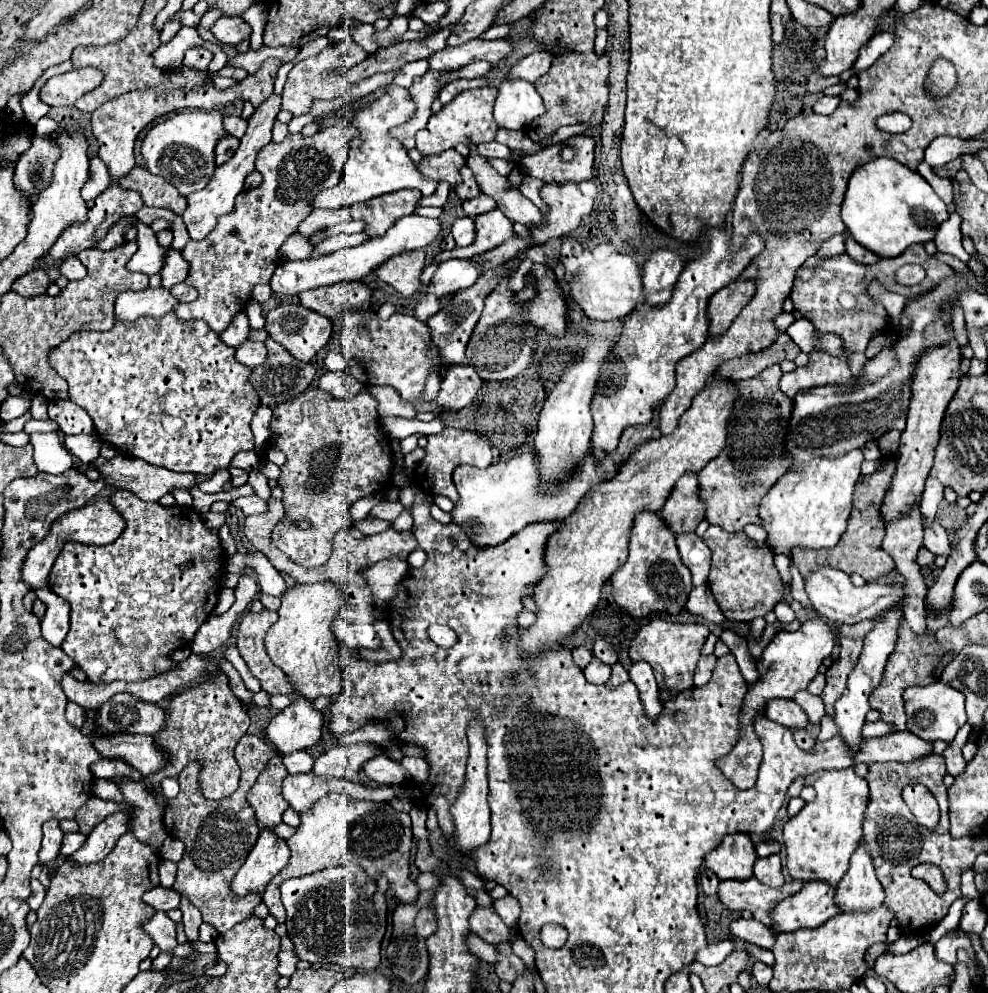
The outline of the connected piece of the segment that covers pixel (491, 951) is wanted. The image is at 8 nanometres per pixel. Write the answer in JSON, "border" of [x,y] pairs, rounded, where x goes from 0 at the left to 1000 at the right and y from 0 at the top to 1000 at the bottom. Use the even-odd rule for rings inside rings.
{"border":[[[476,942],[474,954],[476,954],[476,956],[482,960],[482,964],[486,964],[488,968],[492,968],[492,970],[496,970],[496,972],[502,972],[502,968],[504,968],[504,958],[502,958],[498,952],[486,948],[486,944]]]}

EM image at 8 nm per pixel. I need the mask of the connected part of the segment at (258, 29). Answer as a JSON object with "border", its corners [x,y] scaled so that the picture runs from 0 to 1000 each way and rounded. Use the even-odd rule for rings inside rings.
{"border":[[[261,1],[253,9],[247,11],[245,19],[255,27],[255,37],[253,37],[253,49],[263,49],[265,47],[265,31],[269,25],[269,13],[271,13],[271,4]]]}

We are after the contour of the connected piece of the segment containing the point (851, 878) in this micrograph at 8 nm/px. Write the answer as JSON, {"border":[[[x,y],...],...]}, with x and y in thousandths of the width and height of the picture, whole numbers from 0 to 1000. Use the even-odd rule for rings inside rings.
{"border":[[[870,849],[860,865],[858,879],[850,885],[846,897],[846,911],[850,911],[854,919],[860,919],[891,913],[893,907],[895,895],[887,885],[883,863],[879,861],[874,849]]]}

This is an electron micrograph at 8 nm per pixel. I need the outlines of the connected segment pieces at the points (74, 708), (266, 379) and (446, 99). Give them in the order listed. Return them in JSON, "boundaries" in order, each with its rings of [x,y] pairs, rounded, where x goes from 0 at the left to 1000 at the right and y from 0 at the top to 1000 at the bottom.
{"boundaries":[[[[69,708],[69,712],[67,712],[67,724],[69,724],[71,730],[83,734],[83,730],[85,730],[85,726],[87,726],[85,712],[81,712],[81,710],[77,710],[77,708]]],[[[287,349],[271,353],[271,364],[257,372],[255,388],[259,390],[265,408],[277,410],[302,400],[320,380],[318,366],[300,364]]],[[[482,78],[482,80],[462,80],[462,82],[455,82],[453,86],[449,86],[449,90],[445,92],[443,100],[447,106],[453,106],[464,94],[468,94],[470,88],[492,88],[496,86],[496,82],[492,78]]]]}

